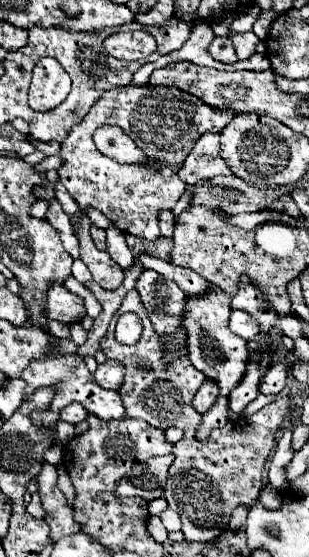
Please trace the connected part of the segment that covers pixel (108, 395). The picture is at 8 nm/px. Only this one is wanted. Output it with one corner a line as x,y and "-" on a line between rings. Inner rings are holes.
75,354
71,356
59,356
59,358
53,358
53,360
37,360
37,362
31,362
31,366
23,372
21,376
25,382
27,382
27,390
25,390
25,396
31,396
35,388
39,386
55,386
57,388
57,396
51,404
51,410
49,412
33,412
33,420
35,424
39,426
45,426
45,428
51,428
53,433
53,445
63,445
59,440
56,432
56,423
59,420
59,410
71,402
79,402
83,408
87,408
87,412
99,416
101,420
113,420
113,418
125,418
125,408
123,408
123,400
119,396
119,392
115,390
105,390
101,388
95,380
93,380
93,374
87,370
85,362
81,358
77,358

